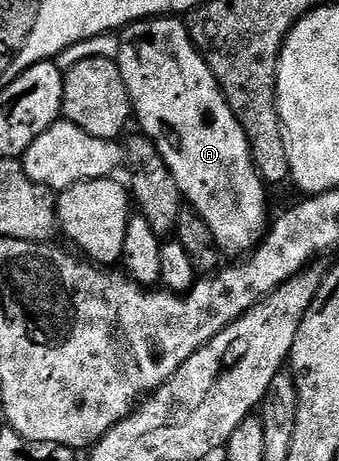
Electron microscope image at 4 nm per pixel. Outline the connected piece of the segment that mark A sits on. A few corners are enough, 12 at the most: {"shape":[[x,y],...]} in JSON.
{"shape":[[180,17],[123,28],[139,130],[225,256],[269,188]]}

